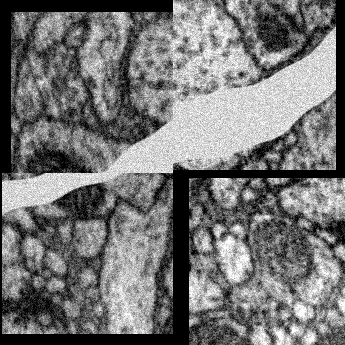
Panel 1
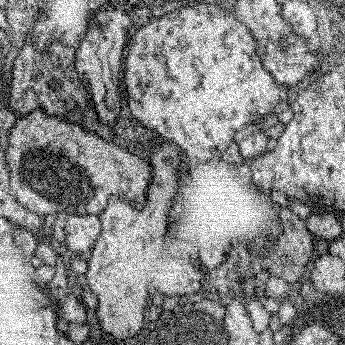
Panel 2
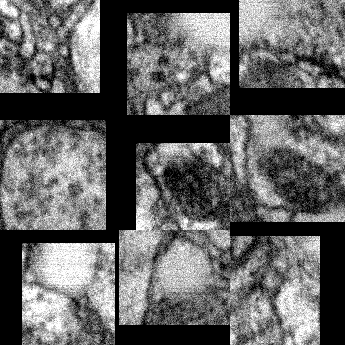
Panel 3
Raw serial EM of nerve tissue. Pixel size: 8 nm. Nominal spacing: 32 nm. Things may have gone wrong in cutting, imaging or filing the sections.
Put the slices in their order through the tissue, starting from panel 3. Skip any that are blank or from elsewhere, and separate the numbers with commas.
3, 1, 2

